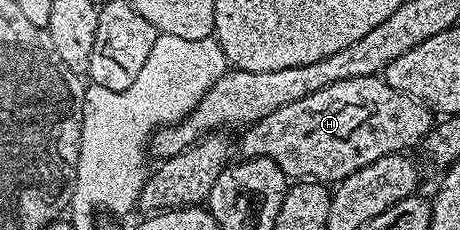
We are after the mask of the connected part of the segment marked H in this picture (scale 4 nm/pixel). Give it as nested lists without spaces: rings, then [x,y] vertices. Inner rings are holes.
[[[366,76],[365,78],[349,78],[345,82],[333,82],[333,86],[325,86],[321,90],[317,90],[317,94],[309,94],[305,98],[297,98],[293,102],[289,102],[285,106],[281,106],[277,110],[273,110],[273,114],[269,114],[265,118],[261,118],[256,124],[250,125],[242,133],[243,137],[239,140],[239,156],[250,158],[253,156],[268,156],[273,162],[277,162],[277,166],[281,166],[281,170],[295,182],[318,182],[328,186],[334,186],[340,180],[344,180],[349,174],[353,174],[357,170],[361,170],[367,164],[377,162],[377,158],[385,158],[396,154],[406,153],[407,148],[422,145],[424,138],[429,135],[433,127],[432,109],[423,104],[420,100],[414,100],[409,94],[405,94],[401,90],[397,90],[393,86],[389,86],[387,81],[379,76]]]

